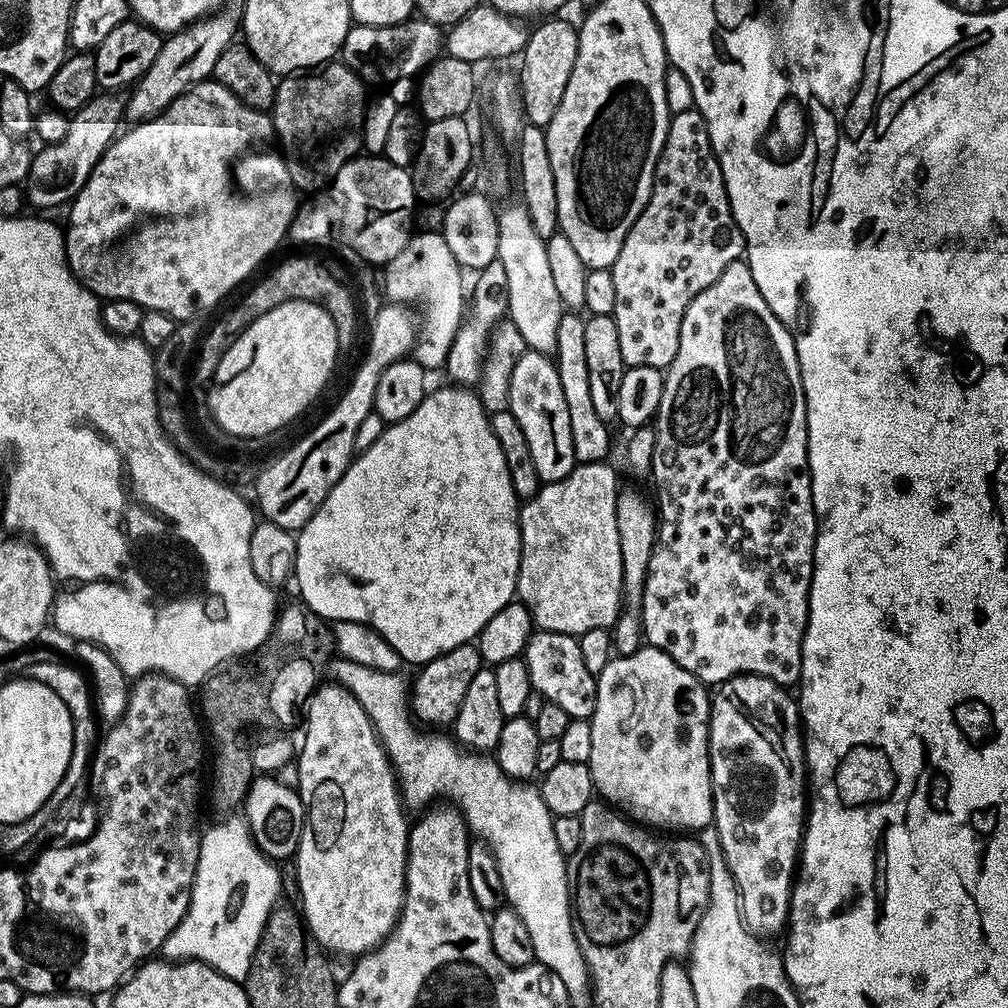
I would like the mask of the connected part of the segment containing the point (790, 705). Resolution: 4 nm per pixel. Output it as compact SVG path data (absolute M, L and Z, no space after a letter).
M741 674L731 676L715 689L710 700L710 715L708 717L708 753L712 767L712 815L714 817L714 831L720 840L720 849L724 855L726 866L736 883L736 890L740 893L740 913L744 916L744 925L755 936L769 938L775 932L783 933L788 923L788 904L792 900L792 886L798 871L798 857L802 847L804 825L806 823L806 765L804 763L804 738L802 735L802 721L795 699L787 696L781 685L767 680L764 676Z

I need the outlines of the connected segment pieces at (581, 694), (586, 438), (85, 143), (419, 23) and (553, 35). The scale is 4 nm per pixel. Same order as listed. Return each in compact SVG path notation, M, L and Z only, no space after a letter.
M533 631L523 650L522 659L530 670L533 689L540 691L547 703L562 706L562 710L566 710L566 714L574 720L592 717L596 705L596 677L586 670L586 662L582 662L582 650L577 637L561 632Z
M565 311L558 322L558 342L554 353L554 363L562 390L566 394L566 410L570 410L570 434L574 442L574 454L581 464L595 464L604 462L608 457L608 428L600 417L601 409L594 402L590 382L588 381L588 367L586 366L586 326L585 317L575 311Z
M104 90L92 97L90 102L86 102L86 106L82 106L74 113L68 121L68 129L66 130L66 138L62 138L60 142L53 144L45 144L39 151L33 155L32 165L28 171L26 181L26 196L29 201L33 200L40 208L52 208L55 204L71 201L76 193L80 191L80 187L87 182L88 176L92 173L92 167L100 161L102 154L108 148L111 148L117 139L120 124L124 117L124 106L126 100L123 95L117 94L112 90Z
M409 18L403 24L391 24L375 28L369 24L356 24L349 28L342 49L343 63L347 64L361 80L371 82L380 80L385 76L385 81L391 82L403 76L415 77L423 73L424 69L437 59L442 52L442 28L439 24L432 24L423 18Z
M560 18L541 19L537 23L540 25L529 31L522 59L519 61L518 83L524 103L525 121L543 129L547 129L554 114L558 114L558 106L562 106L562 94L566 94L566 82L570 82L570 74L574 74L574 62L578 58L580 33L577 25L568 20L556 19Z

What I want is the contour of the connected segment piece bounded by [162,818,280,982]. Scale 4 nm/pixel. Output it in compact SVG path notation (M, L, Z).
M224 818L221 824L213 828L205 827L200 837L200 857L192 883L192 897L186 914L175 930L166 938L162 949L169 961L200 960L217 968L226 978L243 982L254 958L254 950L260 941L262 930L266 926L272 909L277 907L280 896L280 872L275 863L269 860L260 847L252 841L252 832L248 821L243 818Z

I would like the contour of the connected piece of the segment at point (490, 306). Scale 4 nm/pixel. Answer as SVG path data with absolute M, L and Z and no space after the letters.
M497 258L492 264L477 271L476 285L470 288L470 303L466 308L466 315L460 322L456 337L448 351L446 369L453 376L455 383L460 386L472 386L481 379L482 369L485 367L486 356L484 351L488 348L488 339L496 328L496 323L508 315L508 283L506 282L506 266Z

